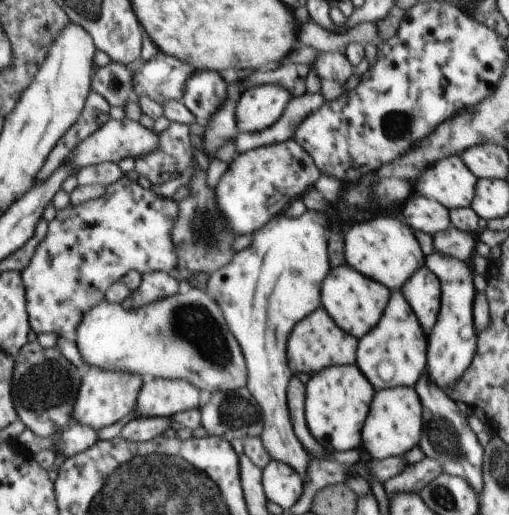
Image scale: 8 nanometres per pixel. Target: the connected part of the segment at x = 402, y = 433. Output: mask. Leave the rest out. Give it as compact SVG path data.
M393 387L378 390L362 426L361 444L372 459L406 456L422 437L422 404L414 387Z

